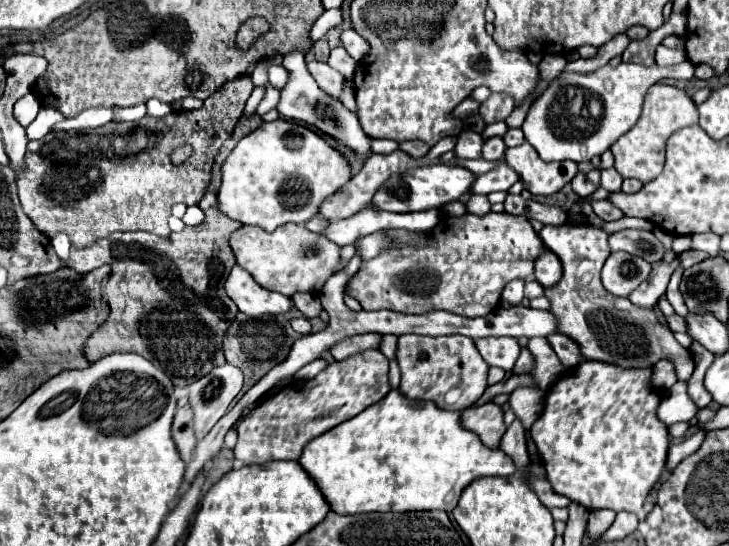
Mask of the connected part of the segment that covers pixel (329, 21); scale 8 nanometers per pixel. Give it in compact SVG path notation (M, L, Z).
M335 8L335 10L325 10L325 12L319 16L319 20L313 24L311 32L309 32L311 44L315 44L317 40L321 40L321 38L325 36L325 32L331 30L333 26L337 26L337 24L341 24L341 10L339 10L339 8Z

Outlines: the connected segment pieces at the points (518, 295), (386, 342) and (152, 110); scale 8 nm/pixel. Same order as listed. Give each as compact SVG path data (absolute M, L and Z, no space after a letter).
M511 280L503 288L503 298L509 300L511 304L519 304L523 300L523 280Z
M389 336L389 338L383 338L379 342L379 350L387 356L387 358L395 358L395 350L397 350L397 338L395 336Z
M149 100L147 102L147 114L151 114L151 116L167 116L171 110L173 110L171 104L163 104L159 100Z

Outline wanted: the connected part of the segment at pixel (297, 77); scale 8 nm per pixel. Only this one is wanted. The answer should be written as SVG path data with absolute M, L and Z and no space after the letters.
M295 50L287 56L283 56L283 68L289 74L287 84L281 90L281 98L277 104L277 112L287 118L287 120L295 120L295 122L307 122L311 124L315 130L319 130L321 134L327 134L331 138L337 138L343 146L347 146L349 150L353 150L361 162L365 162L371 156L371 140L369 136L363 132L359 118L355 112L347 110L337 98L329 96L327 92L323 92L315 78L309 74L307 64L305 64L305 54L303 50Z

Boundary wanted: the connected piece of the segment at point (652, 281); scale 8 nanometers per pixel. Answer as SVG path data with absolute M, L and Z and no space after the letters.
M675 256L671 264L667 264L667 262L655 264L647 282L641 282L641 286L635 292L631 292L629 300L641 308L653 308L657 304L657 300L665 294L667 282L677 266L679 266L679 256Z

